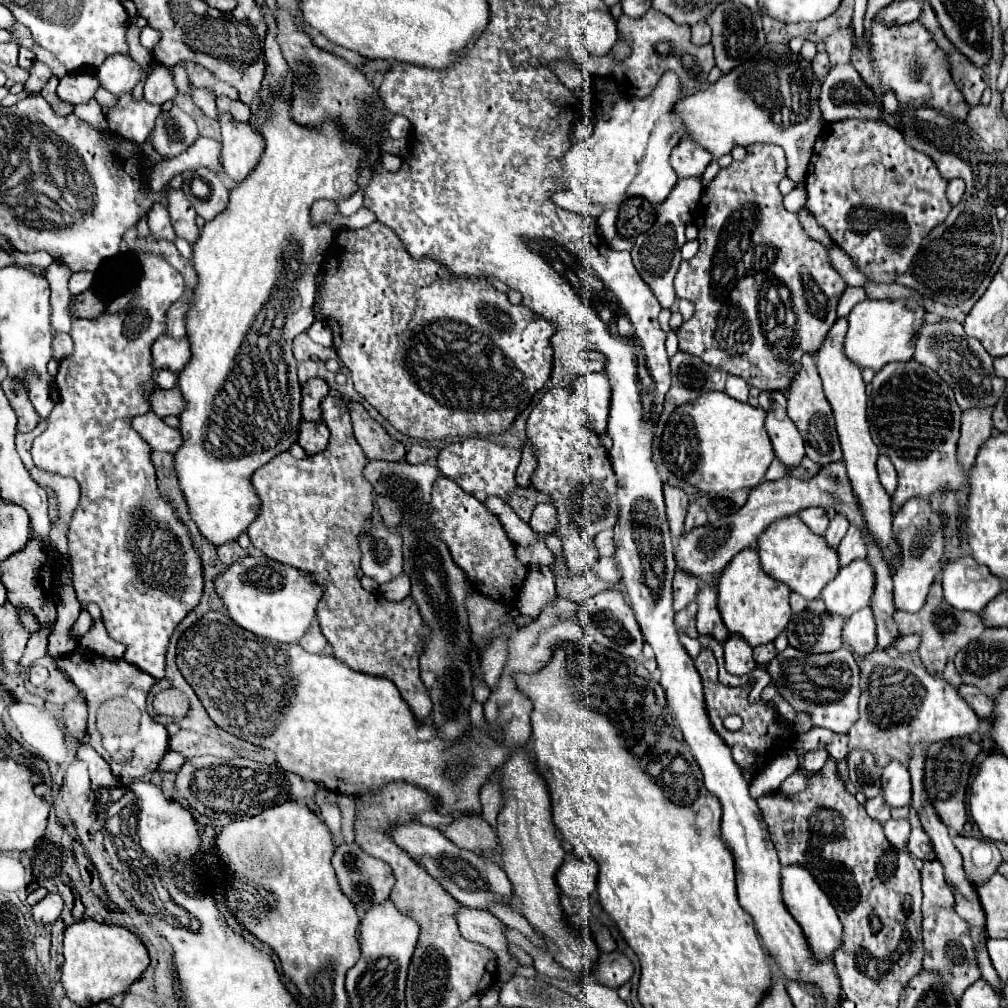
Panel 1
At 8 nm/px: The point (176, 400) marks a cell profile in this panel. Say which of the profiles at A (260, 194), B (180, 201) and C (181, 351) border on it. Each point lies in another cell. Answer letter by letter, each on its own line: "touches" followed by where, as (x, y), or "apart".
A: touches (182, 398)
B: apart
C: apart

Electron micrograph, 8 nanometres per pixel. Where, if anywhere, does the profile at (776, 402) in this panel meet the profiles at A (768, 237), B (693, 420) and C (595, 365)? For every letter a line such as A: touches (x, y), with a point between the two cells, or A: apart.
A: touches (773, 390)
B: touches (767, 430)
C: apart

